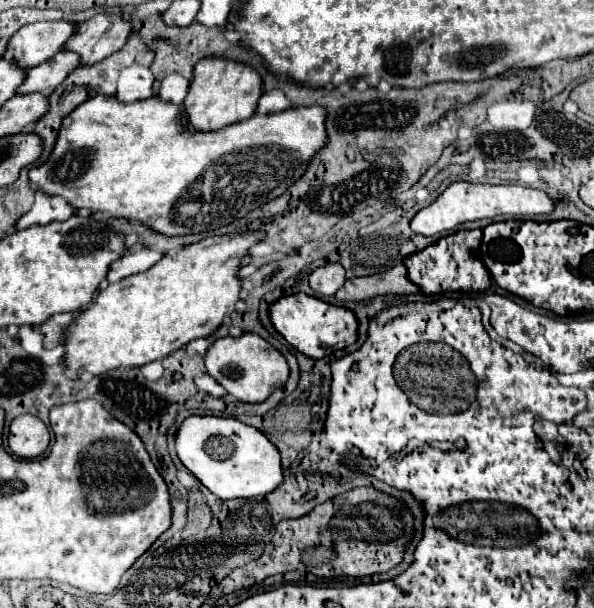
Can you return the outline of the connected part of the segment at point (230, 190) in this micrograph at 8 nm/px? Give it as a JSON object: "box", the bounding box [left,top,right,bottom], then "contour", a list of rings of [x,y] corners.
{"box":[29,95,327,235],"contour":[[[95,95],[87,103],[81,103],[73,113],[69,113],[63,119],[63,125],[61,125],[61,131],[59,131],[57,145],[53,149],[53,155],[41,167],[31,169],[29,171],[29,179],[31,179],[31,185],[37,187],[39,191],[63,197],[75,209],[91,209],[91,213],[105,211],[105,213],[109,213],[113,217],[125,217],[125,219],[131,219],[131,221],[141,221],[141,223],[149,225],[151,229],[155,229],[155,231],[159,231],[163,235],[191,235],[191,233],[215,231],[219,227],[225,227],[225,225],[233,223],[235,219],[241,219],[241,217],[249,215],[255,207],[261,207],[263,203],[267,203],[271,199],[277,199],[279,195],[283,195],[289,189],[291,183],[299,181],[305,175],[307,167],[311,165],[313,155],[317,155],[317,151],[321,151],[327,145],[325,117],[327,117],[327,109],[323,109],[323,107],[291,107],[291,109],[281,111],[281,113],[269,113],[269,115],[259,115],[257,113],[257,115],[245,119],[245,121],[239,121],[235,125],[227,125],[227,127],[223,127],[219,131],[195,131],[185,121],[181,105],[163,101],[157,95],[153,95],[151,99],[135,101],[135,103],[119,103],[119,99],[115,99],[115,97]]]}

